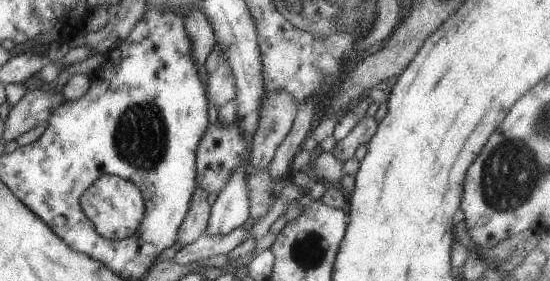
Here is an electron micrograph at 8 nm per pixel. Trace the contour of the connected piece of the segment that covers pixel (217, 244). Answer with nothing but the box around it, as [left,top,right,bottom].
[172,225,251,264]

